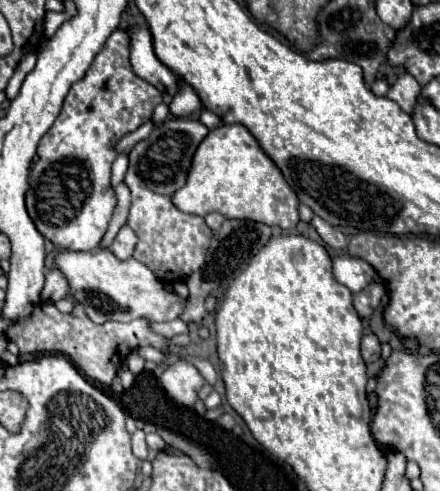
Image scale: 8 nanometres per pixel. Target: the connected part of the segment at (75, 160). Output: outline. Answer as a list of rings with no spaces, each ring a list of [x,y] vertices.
[[[116,29],[102,51],[94,57],[86,75],[76,81],[62,105],[62,111],[48,133],[40,139],[38,161],[30,171],[30,189],[26,193],[26,207],[36,229],[60,249],[68,251],[92,251],[100,245],[108,221],[112,217],[116,199],[110,187],[110,165],[116,159],[114,141],[124,133],[134,131],[142,123],[150,121],[154,107],[162,101],[162,93],[148,81],[136,77],[130,65],[130,35],[124,29]]]

